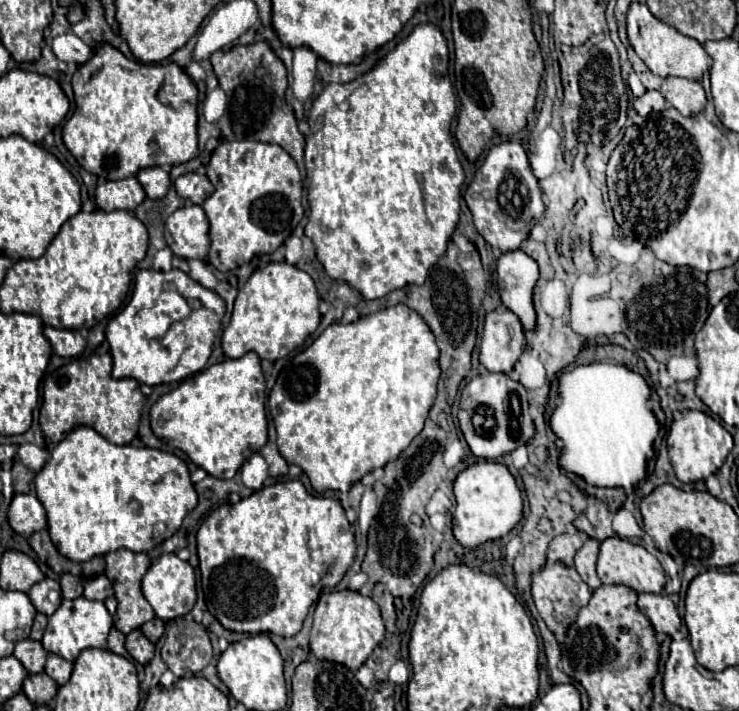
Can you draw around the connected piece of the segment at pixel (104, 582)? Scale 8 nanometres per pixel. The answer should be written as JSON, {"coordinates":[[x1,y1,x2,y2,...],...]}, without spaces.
{"coordinates":[[96,575,96,577,88,579,84,585,84,597,86,599,104,601,110,595,114,595,114,589,112,589,112,583,108,581,106,575]]}

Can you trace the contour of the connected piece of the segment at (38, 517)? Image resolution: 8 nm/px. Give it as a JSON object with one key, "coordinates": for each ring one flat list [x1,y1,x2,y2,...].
{"coordinates":[[18,493,10,503,8,522,16,533,32,535,46,527,46,509,34,493]]}

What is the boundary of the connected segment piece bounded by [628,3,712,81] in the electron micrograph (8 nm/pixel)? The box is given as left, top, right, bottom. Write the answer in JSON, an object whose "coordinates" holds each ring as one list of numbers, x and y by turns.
{"coordinates":[[632,3,628,9,628,39,630,45,634,47,634,51,638,53,638,57,650,67,650,71,654,75,660,77,686,77,686,79,694,79,700,81,702,75,710,69,712,59,710,55,704,51,704,47,692,39,686,37,682,33,678,33,672,25,656,19,650,9,646,7,646,3]]}

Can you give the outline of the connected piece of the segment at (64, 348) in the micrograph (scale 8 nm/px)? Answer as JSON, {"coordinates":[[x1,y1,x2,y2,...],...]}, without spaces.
{"coordinates":[[46,327,44,335,50,339,54,353,60,357,78,357,86,347,86,339,80,335,80,331]]}

